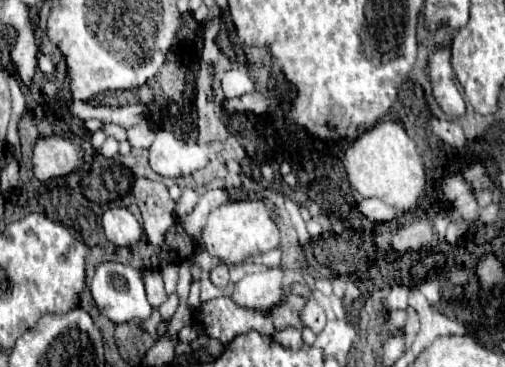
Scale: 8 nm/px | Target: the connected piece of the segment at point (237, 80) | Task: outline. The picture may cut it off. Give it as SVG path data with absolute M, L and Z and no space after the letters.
M237 68L229 70L223 80L221 80L221 88L225 98L235 98L235 96L243 96L247 92L253 90L253 82L249 80L249 76Z

